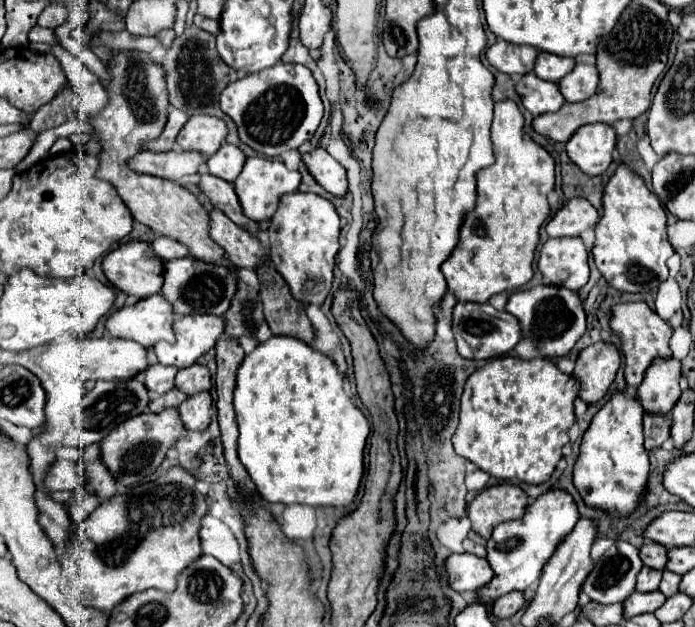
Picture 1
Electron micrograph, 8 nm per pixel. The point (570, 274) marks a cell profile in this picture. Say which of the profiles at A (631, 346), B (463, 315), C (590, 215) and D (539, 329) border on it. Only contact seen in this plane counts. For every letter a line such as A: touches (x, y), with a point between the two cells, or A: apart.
A: apart
B: apart
C: touches (565, 236)
D: touches (561, 286)

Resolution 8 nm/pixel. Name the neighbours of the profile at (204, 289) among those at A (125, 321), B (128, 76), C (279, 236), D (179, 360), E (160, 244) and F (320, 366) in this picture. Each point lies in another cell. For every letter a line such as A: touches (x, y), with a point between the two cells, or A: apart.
A: touches (168, 303)
B: touches (210, 262)
C: apart
D: touches (201, 313)
E: touches (177, 258)
F: apart

